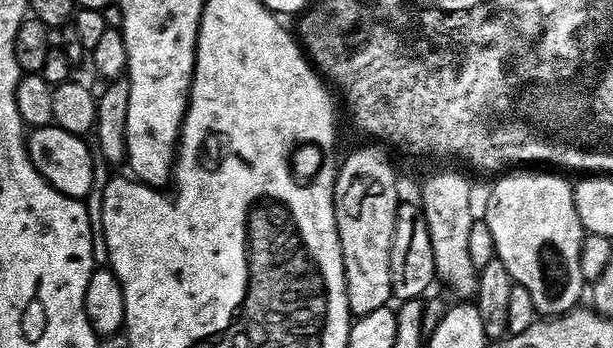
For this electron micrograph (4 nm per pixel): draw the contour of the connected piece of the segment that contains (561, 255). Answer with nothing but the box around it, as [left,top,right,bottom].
[483,172,587,316]

